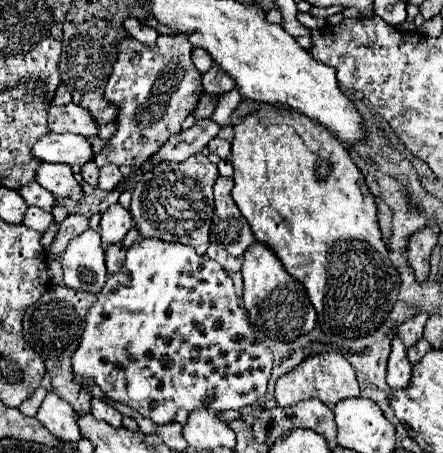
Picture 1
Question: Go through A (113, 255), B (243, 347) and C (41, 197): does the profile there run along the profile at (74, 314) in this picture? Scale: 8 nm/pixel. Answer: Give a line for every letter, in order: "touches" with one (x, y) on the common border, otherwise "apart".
A: apart
B: touches (81, 335)
C: apart

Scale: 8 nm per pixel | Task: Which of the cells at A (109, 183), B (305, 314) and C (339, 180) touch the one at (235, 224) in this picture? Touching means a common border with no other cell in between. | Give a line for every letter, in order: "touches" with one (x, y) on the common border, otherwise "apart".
A: apart
B: touches (246, 250)
C: touches (240, 210)

